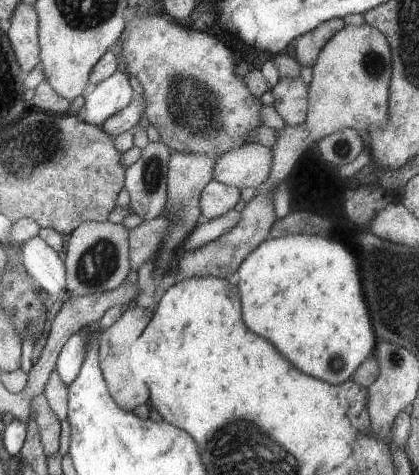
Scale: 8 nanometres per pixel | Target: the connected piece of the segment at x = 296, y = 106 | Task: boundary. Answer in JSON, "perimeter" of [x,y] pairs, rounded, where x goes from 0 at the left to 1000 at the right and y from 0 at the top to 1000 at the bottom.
{"perimeter":[[[716,160],[668,164],[647,192],[654,200],[654,225],[690,272],[728,257],[740,229],[740,179],[721,171]]]}

